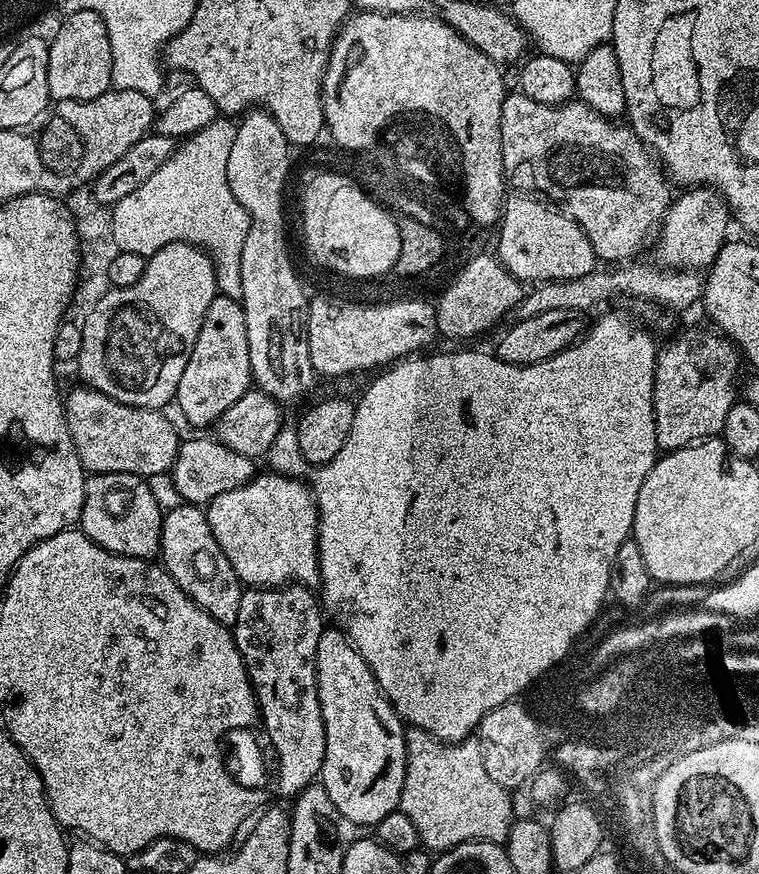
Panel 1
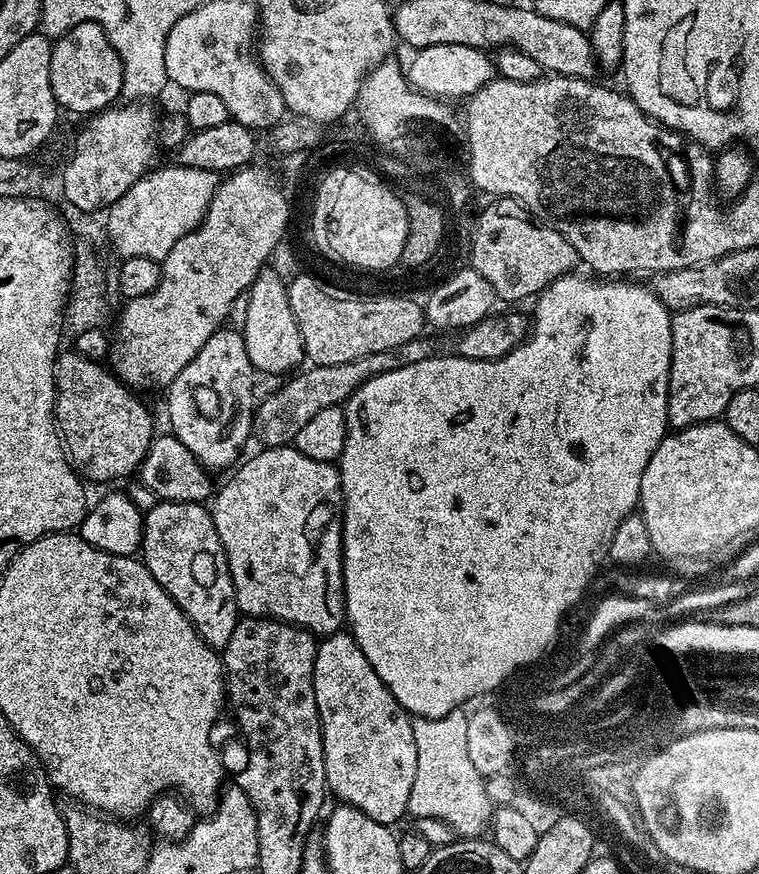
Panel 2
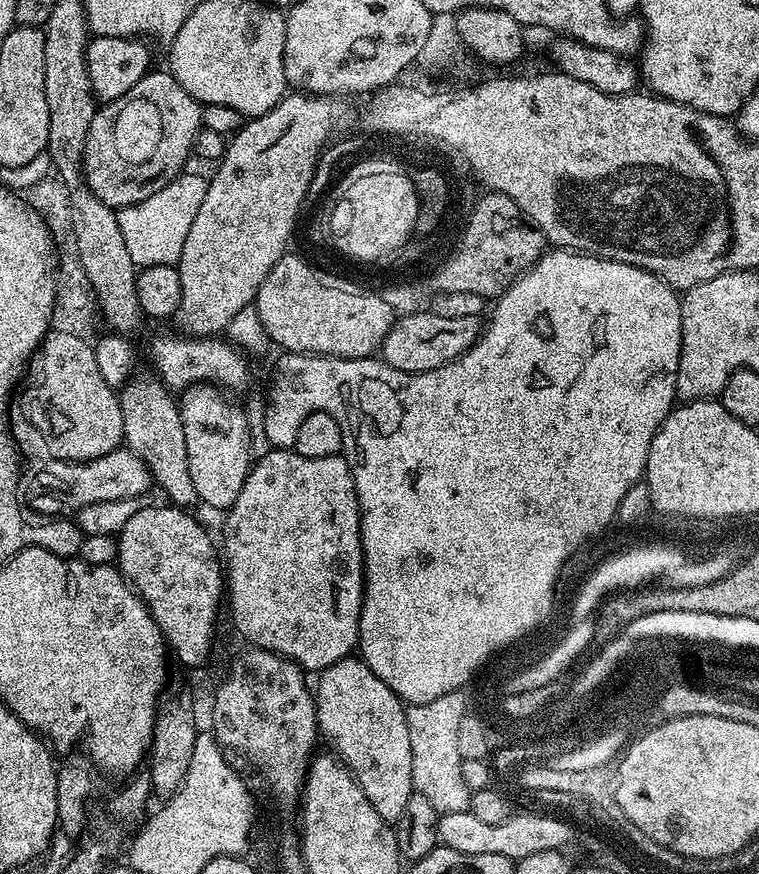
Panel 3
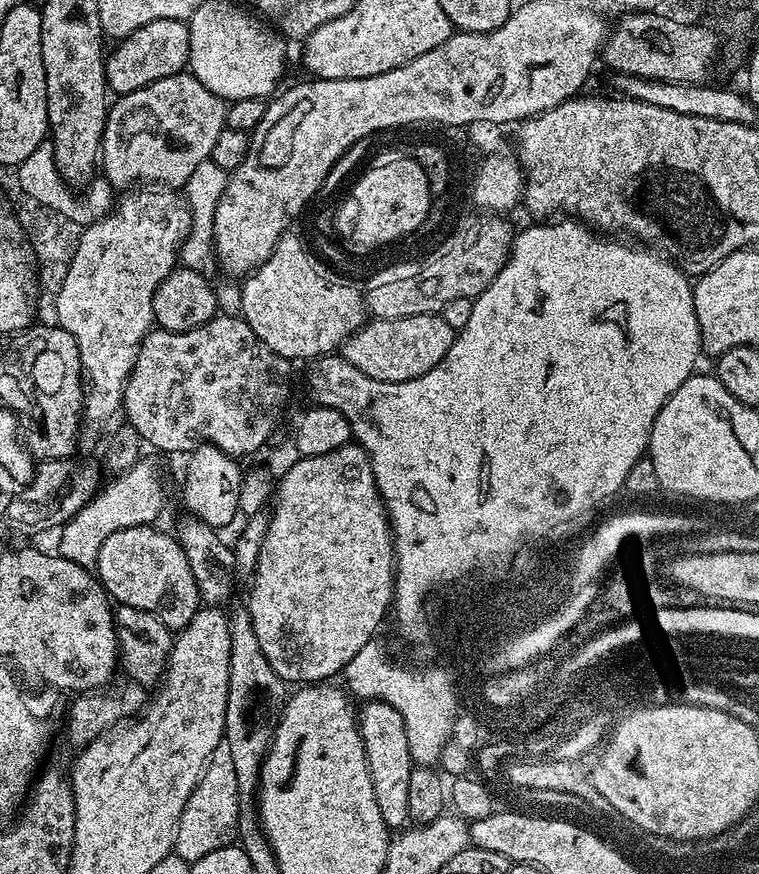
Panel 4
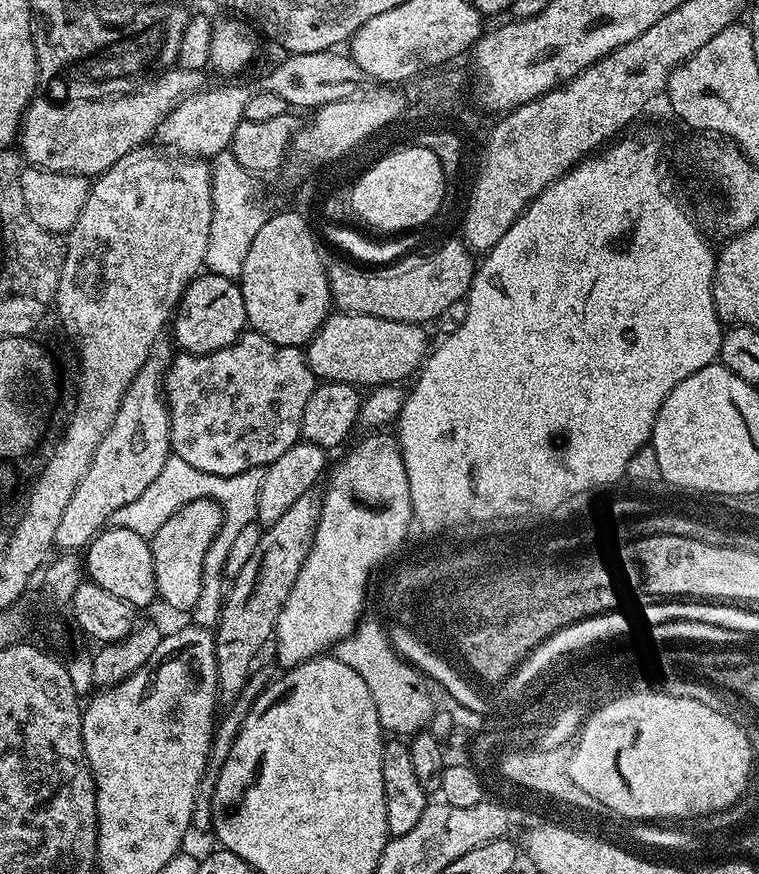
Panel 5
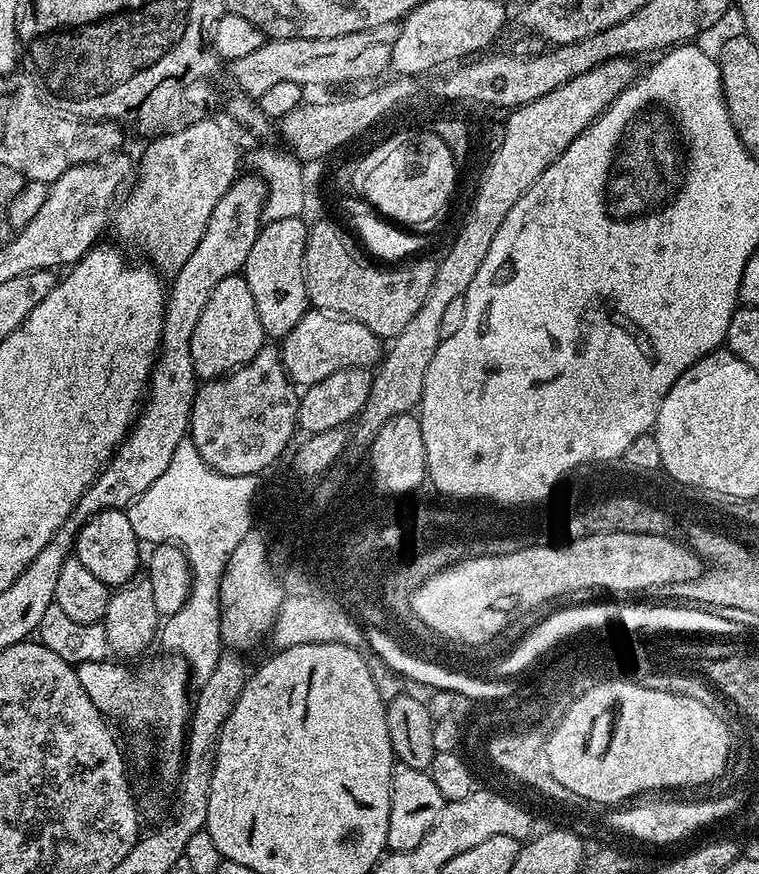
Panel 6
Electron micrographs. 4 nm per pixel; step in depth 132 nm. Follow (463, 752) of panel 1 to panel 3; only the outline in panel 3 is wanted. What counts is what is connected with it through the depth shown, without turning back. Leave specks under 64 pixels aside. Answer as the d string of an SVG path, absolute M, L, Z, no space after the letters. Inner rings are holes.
M463 691L451 692L450 694L442 694L442 698L434 698L434 702L426 702L425 704L414 704L407 709L408 713L408 729L410 730L410 766L412 767L412 787L415 791L420 792L426 798L430 798L430 804L436 808L437 813L446 812L467 812L472 802L472 792L468 790L466 781L462 778L462 764L465 757L460 754L460 726L465 716L470 712L470 702L464 697Z

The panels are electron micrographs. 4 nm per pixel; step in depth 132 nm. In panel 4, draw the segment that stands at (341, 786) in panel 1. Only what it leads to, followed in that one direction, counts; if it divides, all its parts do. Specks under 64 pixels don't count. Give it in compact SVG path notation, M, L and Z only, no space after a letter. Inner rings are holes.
M369 700L359 709L358 727L366 750L366 762L370 770L370 778L374 782L374 798L378 798L378 810L382 810L382 818L388 823L389 829L403 829L409 823L410 806L407 801L410 774L414 767L410 754L410 742L406 742L406 722L402 722L402 714L398 714L398 710L394 710L394 706L381 700Z

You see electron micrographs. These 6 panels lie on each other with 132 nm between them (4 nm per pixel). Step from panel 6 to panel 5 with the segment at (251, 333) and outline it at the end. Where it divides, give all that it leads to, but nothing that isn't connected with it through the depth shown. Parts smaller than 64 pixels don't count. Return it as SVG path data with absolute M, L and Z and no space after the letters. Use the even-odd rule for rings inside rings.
M205 271L188 284L188 289L182 294L178 311L174 316L174 328L176 324L175 343L181 349L190 354L210 354L214 350L222 350L230 346L241 336L248 328L248 319L246 318L246 302L242 302L242 290L236 280L231 280L225 276L219 276L210 271Z

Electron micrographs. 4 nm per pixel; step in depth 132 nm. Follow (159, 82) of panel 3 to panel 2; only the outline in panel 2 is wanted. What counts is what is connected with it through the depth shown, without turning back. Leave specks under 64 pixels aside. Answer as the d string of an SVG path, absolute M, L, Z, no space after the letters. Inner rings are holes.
M124 102L119 106L113 106L104 111L90 116L76 136L72 156L62 170L63 178L63 201L75 211L94 211L107 209L114 202L134 186L149 172L153 171L157 163L156 150L158 151L157 131L158 116L152 113L153 105L148 102Z

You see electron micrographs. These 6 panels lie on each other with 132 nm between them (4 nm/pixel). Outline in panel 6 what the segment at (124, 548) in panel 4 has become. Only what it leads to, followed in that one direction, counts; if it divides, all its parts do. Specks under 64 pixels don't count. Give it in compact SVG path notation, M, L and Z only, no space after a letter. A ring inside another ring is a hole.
M111 508L94 514L80 527L74 541L74 558L98 578L98 582L108 585L115 590L135 579L142 568L142 552L140 556L141 537L138 528L132 525L127 511ZM137 536L137 537L136 537Z

